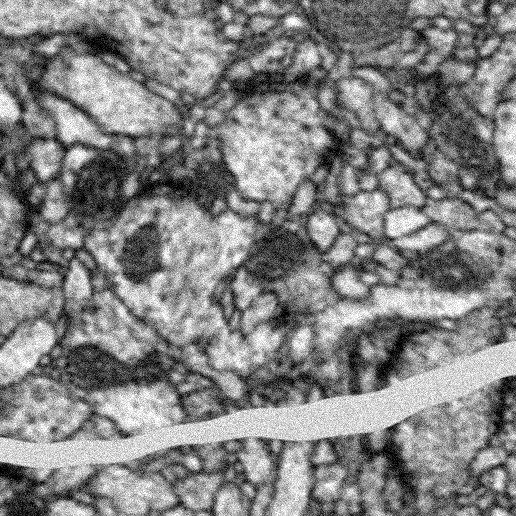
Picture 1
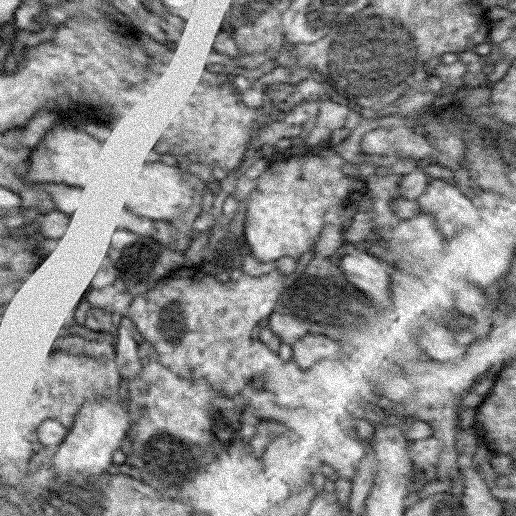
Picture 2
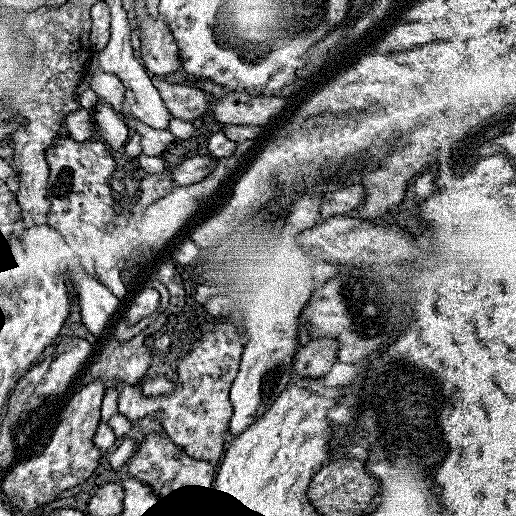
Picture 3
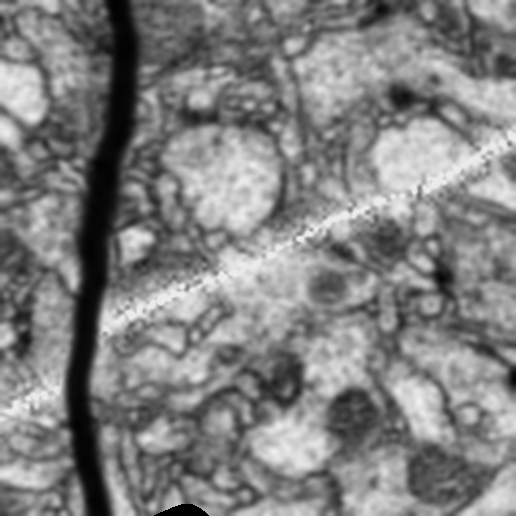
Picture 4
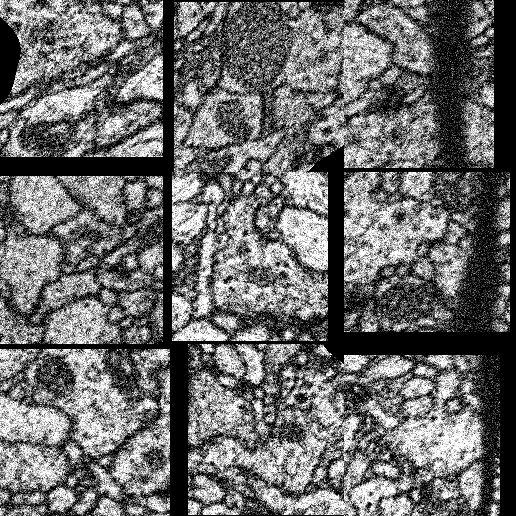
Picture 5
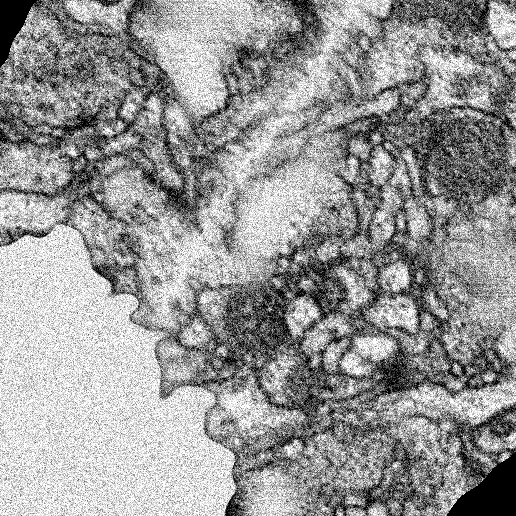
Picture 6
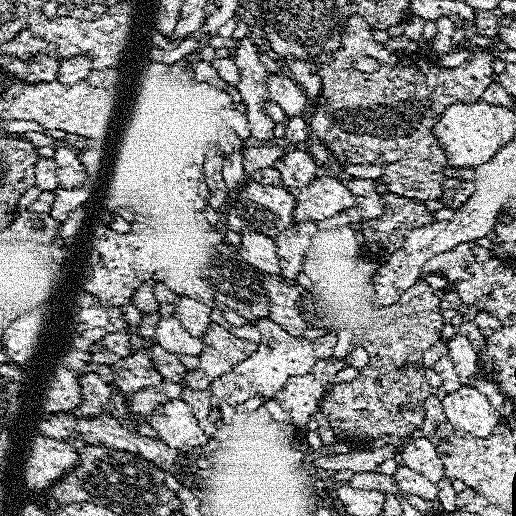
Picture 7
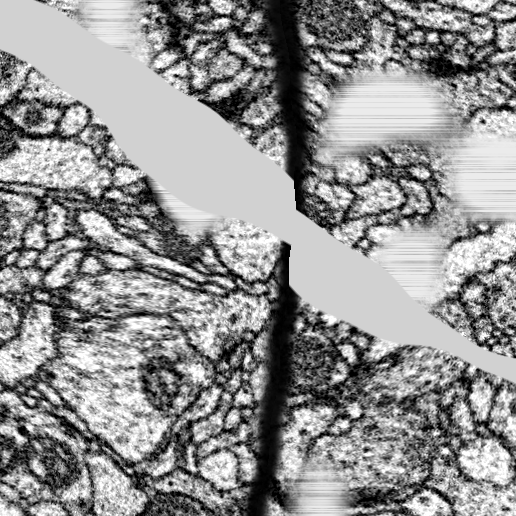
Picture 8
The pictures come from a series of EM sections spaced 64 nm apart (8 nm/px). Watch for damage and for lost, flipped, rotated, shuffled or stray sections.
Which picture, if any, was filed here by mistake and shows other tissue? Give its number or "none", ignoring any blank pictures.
3

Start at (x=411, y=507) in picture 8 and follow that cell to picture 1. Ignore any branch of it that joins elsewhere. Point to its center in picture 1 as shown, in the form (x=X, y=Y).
(x=495, y=480)

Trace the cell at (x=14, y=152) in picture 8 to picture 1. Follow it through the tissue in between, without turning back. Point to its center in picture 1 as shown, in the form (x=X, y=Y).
(x=123, y=106)

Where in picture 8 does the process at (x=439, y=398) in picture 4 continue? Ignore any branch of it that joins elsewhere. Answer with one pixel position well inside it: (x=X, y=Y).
(x=17, y=362)

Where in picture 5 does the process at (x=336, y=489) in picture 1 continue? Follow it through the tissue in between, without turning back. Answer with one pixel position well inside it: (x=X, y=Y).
(x=415, y=387)

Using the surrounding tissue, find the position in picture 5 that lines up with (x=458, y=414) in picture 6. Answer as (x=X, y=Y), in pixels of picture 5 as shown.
(x=309, y=491)

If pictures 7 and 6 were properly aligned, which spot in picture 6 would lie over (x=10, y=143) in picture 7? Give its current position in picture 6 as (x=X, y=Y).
(x=123, y=59)

